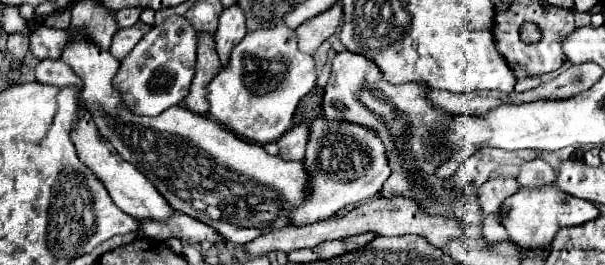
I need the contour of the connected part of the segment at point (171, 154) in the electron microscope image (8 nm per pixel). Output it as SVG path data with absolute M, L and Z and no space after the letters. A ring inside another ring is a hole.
M85 36L71 38L61 58L83 80L85 88L81 98L85 100L87 110L91 112L99 132L103 132L103 136L113 144L113 148L127 162L135 164L139 172L143 172L153 182L153 186L175 210L211 208L211 226L227 242L245 246L269 230L287 226L289 212L293 212L293 208L297 208L303 200L307 200L307 172L301 162L287 162L281 160L279 156L269 156L263 150L263 146L251 144L231 134L231 130L223 128L219 122L207 116L197 116L183 106L171 106L169 110L151 118L131 114L127 108L123 108L119 92L113 88L113 76L119 70L119 62L107 50L95 48L95 44L91 44Z

